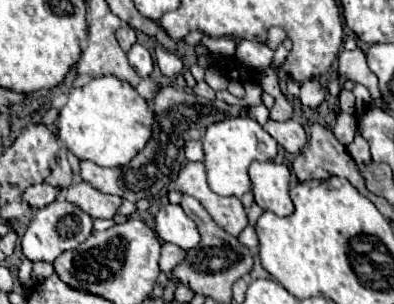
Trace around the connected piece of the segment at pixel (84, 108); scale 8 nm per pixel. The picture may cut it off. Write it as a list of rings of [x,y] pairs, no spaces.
[[[99,76],[71,92],[69,102],[59,112],[55,136],[79,160],[91,160],[99,166],[125,166],[145,148],[151,126],[153,114],[131,84],[115,76]]]

